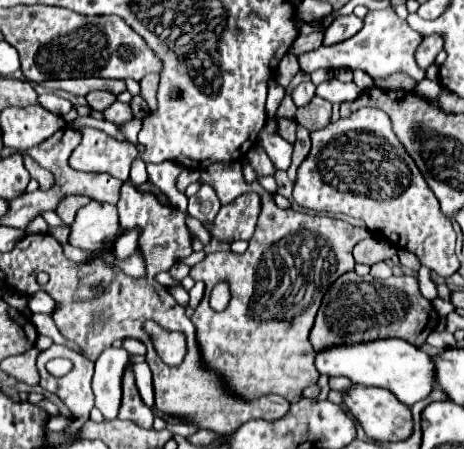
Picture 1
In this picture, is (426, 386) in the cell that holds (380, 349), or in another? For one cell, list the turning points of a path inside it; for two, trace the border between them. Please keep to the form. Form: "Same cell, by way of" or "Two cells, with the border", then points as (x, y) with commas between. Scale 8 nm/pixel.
Same cell, by way of (417, 381)

